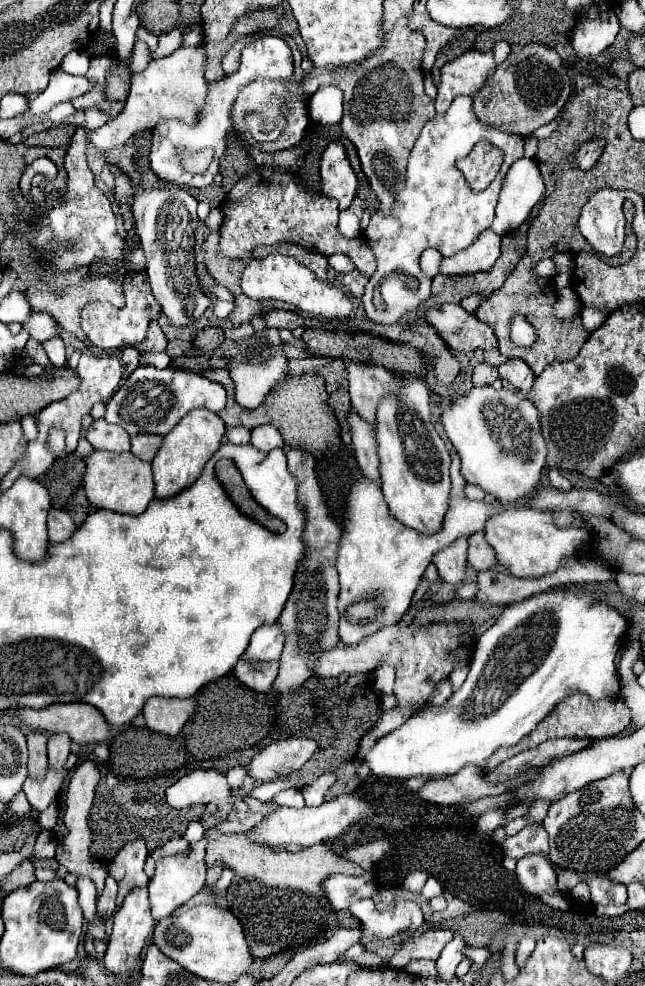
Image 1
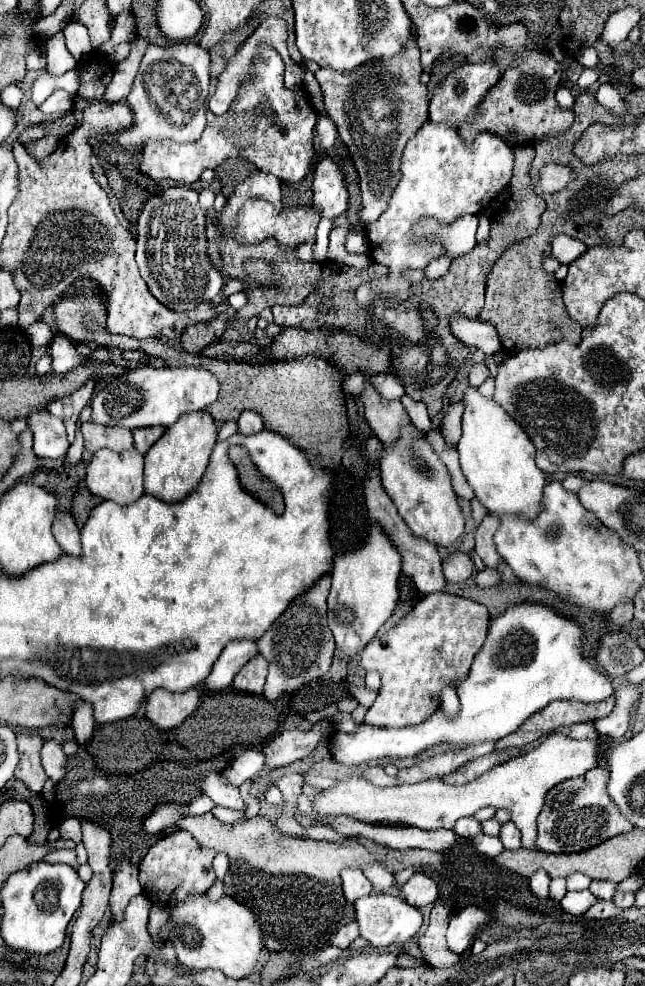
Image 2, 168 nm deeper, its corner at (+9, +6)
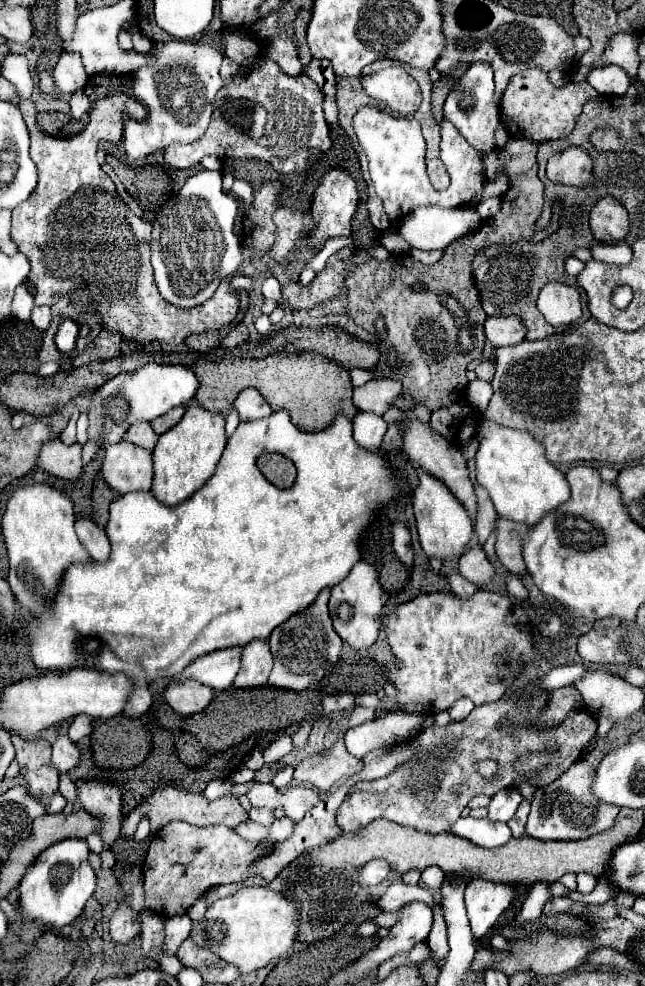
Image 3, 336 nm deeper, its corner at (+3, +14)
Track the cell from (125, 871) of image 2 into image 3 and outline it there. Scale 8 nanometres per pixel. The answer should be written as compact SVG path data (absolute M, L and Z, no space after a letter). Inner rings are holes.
M126 900L110 918L110 938L116 944L128 944L138 934L140 934L138 912L134 912Z

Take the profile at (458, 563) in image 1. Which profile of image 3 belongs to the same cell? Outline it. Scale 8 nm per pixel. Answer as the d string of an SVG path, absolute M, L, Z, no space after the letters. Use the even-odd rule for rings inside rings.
M482 548L466 550L458 560L458 572L476 586L488 584L496 574L494 564L486 558Z

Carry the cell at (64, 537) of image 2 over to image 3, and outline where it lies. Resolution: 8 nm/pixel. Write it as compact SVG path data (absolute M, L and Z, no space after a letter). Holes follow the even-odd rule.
M80 518L80 520L76 520L76 534L78 534L82 546L92 556L92 560L96 560L96 562L108 560L112 546L110 546L110 540L102 528L98 528L88 518Z

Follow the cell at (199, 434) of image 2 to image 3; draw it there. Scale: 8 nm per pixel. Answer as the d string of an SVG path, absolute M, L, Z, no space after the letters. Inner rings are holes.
M202 406L186 408L186 414L182 416L182 420L168 432L160 434L160 440L152 452L154 482L150 490L166 506L180 504L182 500L190 498L196 490L200 490L208 482L208 478L214 474L218 466L224 446L226 446L224 418Z

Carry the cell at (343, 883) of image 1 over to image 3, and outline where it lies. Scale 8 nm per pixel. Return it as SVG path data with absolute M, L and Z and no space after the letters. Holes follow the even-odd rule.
M372 860L360 870L360 886L376 886L390 874L390 864L386 860Z

